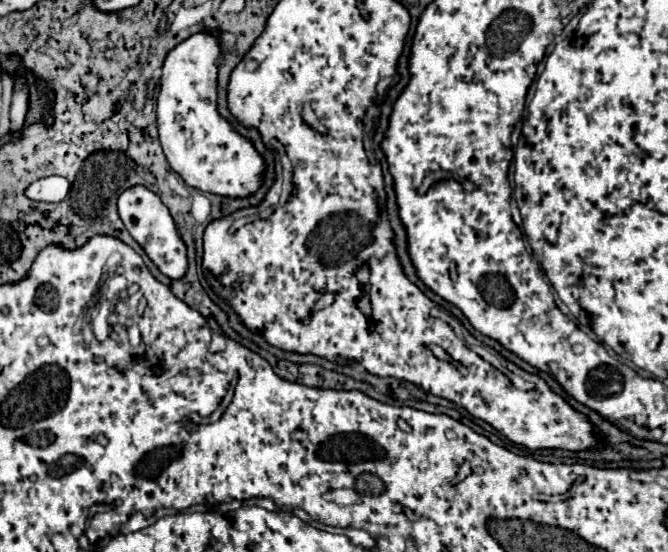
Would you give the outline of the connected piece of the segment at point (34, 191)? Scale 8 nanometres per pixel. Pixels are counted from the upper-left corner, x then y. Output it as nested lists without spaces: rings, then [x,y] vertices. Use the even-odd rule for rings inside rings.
[[[47,176],[37,180],[33,186],[27,188],[27,196],[31,200],[43,200],[43,202],[61,202],[69,192],[69,182],[61,176]]]

